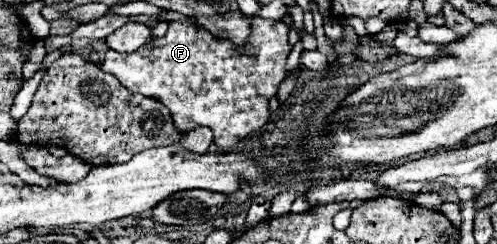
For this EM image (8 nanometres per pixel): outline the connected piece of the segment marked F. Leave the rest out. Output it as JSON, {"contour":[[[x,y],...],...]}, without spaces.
{"contour":[[[254,18],[250,44],[258,48],[258,56],[236,54],[230,40],[214,40],[190,22],[170,22],[168,26],[160,44],[148,42],[130,54],[108,50],[102,70],[114,74],[128,90],[160,100],[172,112],[180,134],[196,126],[208,126],[220,150],[230,150],[236,142],[260,130],[270,118],[268,102],[286,78],[284,66],[290,54],[288,26],[284,22]]]}

